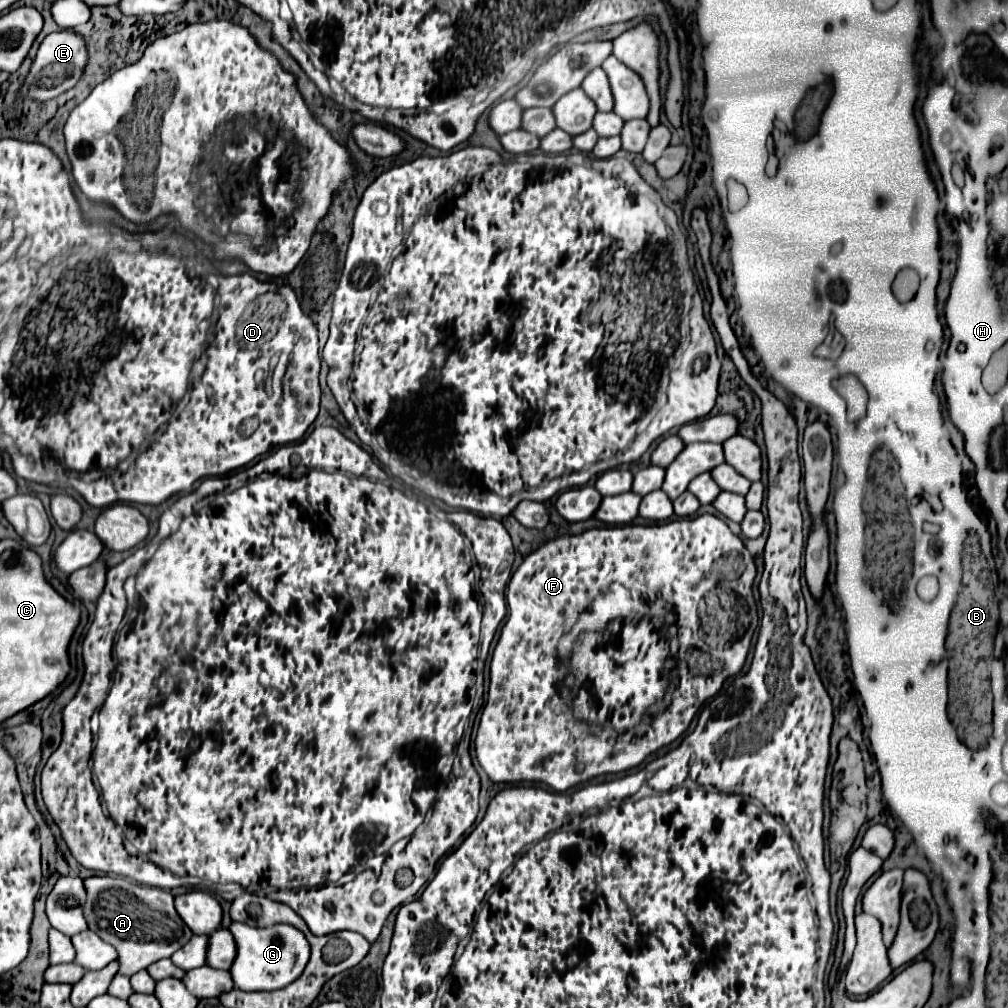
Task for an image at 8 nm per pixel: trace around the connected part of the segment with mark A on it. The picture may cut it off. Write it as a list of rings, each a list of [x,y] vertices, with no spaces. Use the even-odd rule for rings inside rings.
[[[108,875],[84,879],[84,887],[88,893],[84,905],[88,927],[94,933],[102,935],[102,939],[114,945],[118,951],[120,971],[112,979],[108,993],[120,999],[128,999],[134,993],[134,989],[130,987],[130,977],[146,969],[148,965],[164,957],[170,957],[174,951],[184,947],[194,933],[176,913],[174,895],[170,891],[150,885],[140,885],[126,877],[108,877]],[[166,925],[170,927],[170,931]]]

